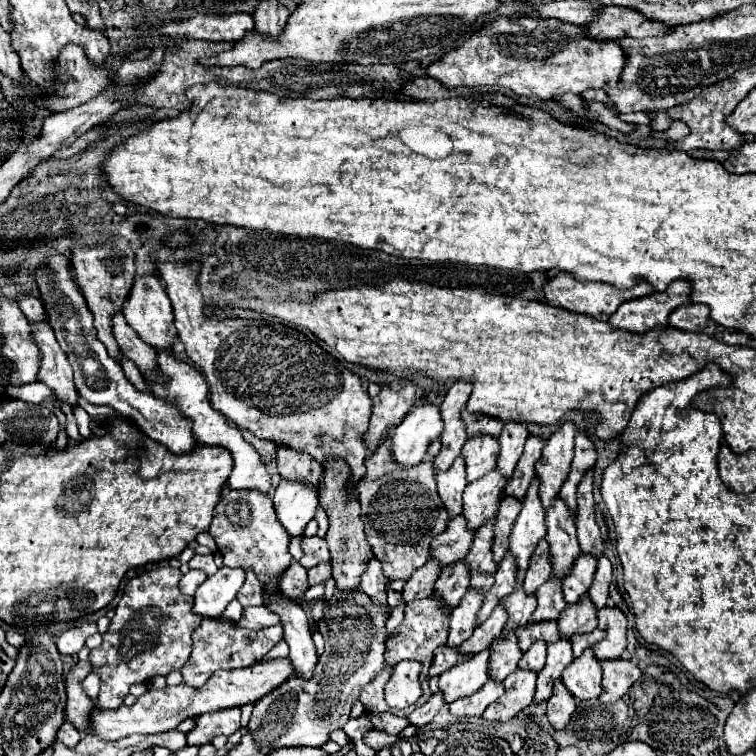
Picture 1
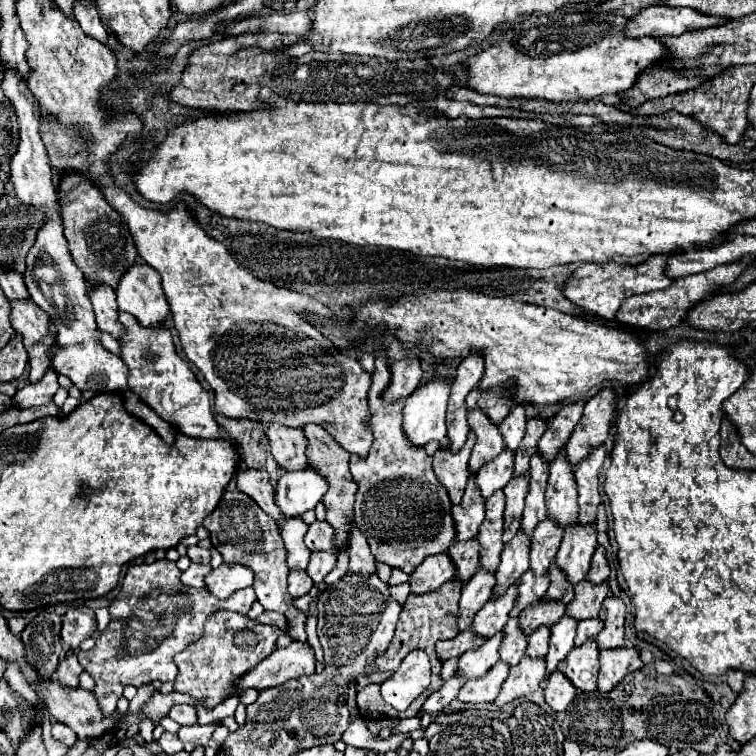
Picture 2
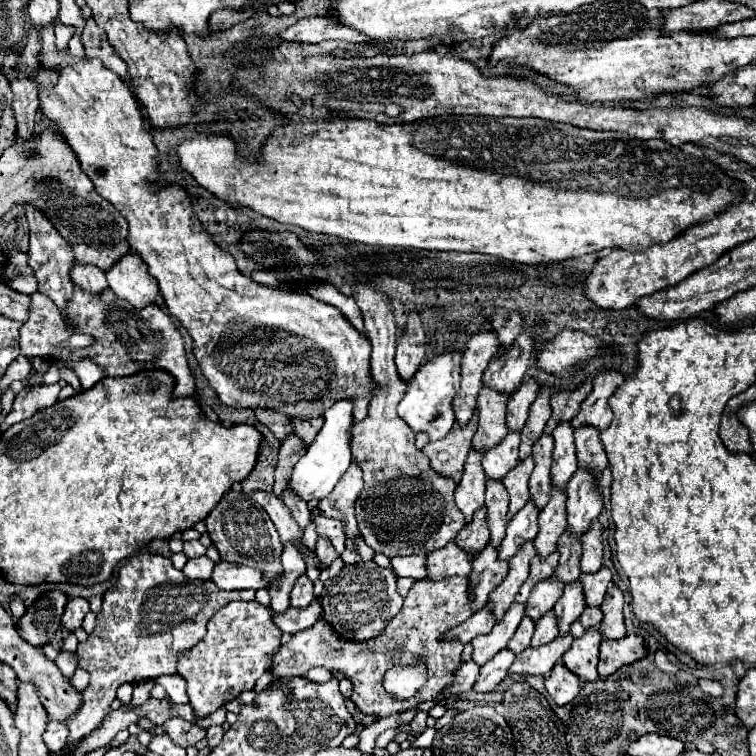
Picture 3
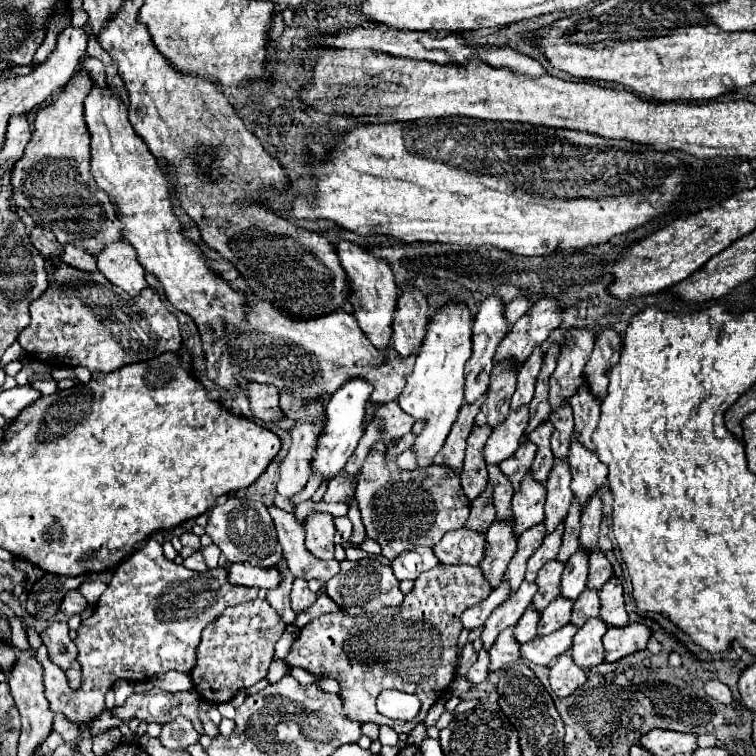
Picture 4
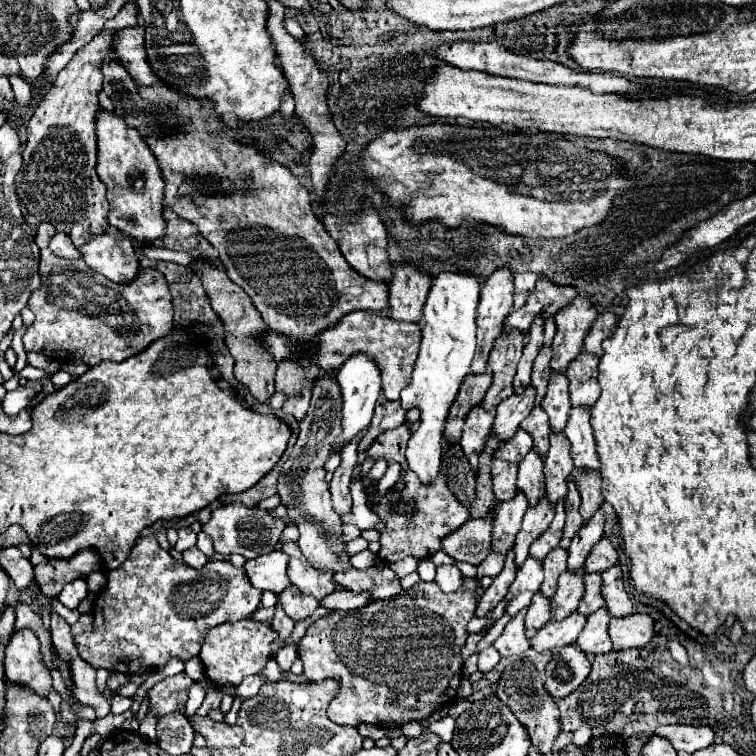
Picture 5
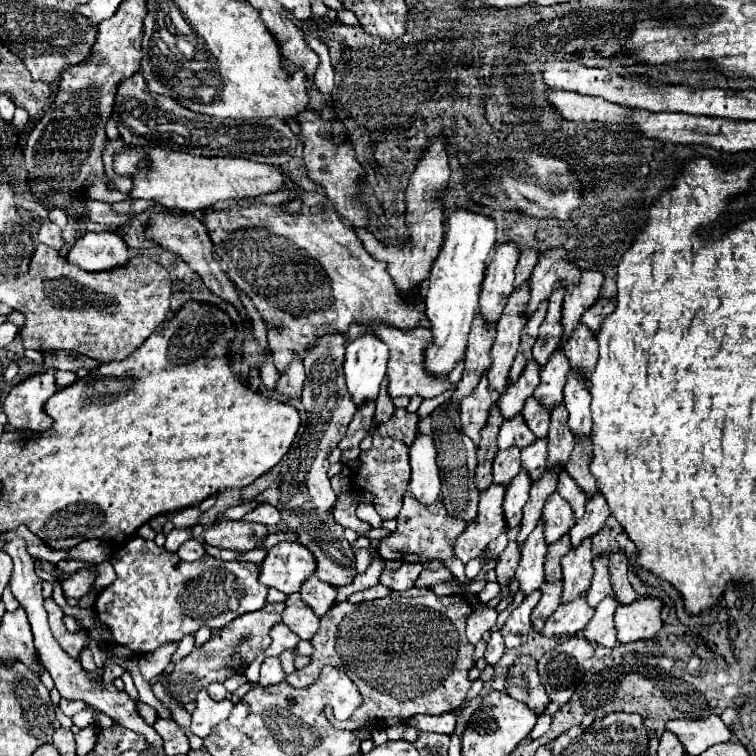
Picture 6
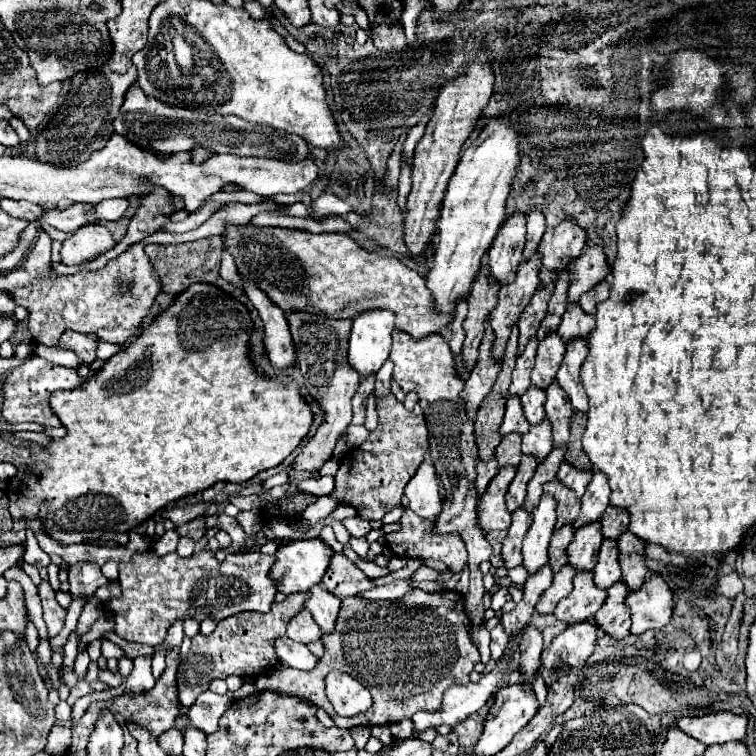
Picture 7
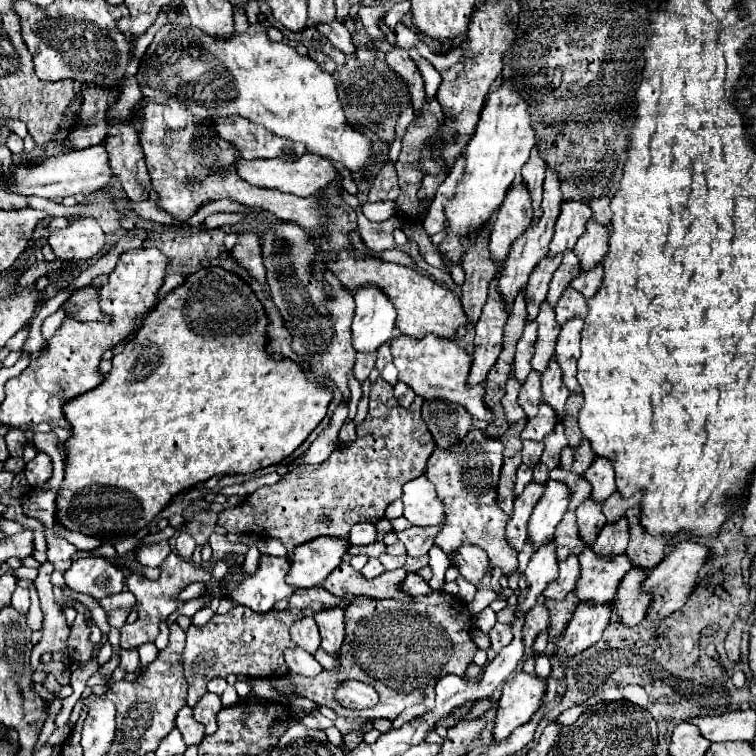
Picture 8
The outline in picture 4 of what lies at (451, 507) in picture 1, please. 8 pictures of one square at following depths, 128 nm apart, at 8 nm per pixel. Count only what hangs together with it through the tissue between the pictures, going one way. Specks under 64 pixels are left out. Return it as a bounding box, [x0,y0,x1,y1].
[434,400,480,470]

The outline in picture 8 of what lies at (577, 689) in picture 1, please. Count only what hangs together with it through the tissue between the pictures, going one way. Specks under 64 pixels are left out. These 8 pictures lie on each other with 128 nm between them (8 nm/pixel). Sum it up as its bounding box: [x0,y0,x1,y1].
[612,568,650,626]

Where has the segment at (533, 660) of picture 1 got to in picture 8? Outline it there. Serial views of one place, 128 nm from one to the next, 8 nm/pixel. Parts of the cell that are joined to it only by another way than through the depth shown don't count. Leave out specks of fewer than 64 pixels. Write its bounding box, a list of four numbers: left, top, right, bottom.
[576,500,606,546]

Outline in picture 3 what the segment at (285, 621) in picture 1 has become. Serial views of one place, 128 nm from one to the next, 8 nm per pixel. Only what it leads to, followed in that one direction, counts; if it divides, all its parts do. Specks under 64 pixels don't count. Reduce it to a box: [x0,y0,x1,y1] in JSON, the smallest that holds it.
[204,490,282,586]

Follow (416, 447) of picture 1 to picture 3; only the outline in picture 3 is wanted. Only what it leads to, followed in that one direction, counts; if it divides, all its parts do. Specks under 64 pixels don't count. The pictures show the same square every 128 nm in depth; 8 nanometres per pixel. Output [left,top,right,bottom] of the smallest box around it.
[398,352,462,440]

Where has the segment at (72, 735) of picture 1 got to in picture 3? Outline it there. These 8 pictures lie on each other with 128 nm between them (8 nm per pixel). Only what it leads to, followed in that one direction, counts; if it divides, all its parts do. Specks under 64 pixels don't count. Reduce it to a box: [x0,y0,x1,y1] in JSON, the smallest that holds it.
[44,720,68,752]

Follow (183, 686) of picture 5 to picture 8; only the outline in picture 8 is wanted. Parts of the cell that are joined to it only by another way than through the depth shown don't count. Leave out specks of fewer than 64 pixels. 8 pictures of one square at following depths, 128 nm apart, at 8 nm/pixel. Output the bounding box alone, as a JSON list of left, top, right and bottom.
[182,586,340,708]

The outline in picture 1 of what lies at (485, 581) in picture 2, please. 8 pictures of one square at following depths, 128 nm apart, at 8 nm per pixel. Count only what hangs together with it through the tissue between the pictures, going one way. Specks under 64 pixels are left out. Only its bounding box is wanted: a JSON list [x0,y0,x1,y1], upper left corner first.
[446,590,482,648]

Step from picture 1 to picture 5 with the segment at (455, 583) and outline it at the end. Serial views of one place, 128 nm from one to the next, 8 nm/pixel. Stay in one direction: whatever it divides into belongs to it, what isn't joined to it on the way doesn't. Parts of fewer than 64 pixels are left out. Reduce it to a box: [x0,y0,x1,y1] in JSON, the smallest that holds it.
[470,436,496,518]

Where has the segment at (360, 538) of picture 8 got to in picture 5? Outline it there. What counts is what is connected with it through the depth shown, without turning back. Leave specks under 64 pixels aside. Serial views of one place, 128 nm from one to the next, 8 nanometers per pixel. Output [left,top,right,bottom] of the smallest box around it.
[332,436,362,516]

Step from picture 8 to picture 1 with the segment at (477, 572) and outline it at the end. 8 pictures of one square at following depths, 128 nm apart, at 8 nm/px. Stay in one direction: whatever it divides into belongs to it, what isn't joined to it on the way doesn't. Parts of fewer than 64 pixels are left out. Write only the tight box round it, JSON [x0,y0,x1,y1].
[358,442,448,580]

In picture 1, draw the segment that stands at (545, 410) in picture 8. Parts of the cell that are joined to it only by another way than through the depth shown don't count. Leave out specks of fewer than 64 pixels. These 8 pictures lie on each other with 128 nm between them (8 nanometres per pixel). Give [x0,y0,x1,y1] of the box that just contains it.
[476,554,516,626]

